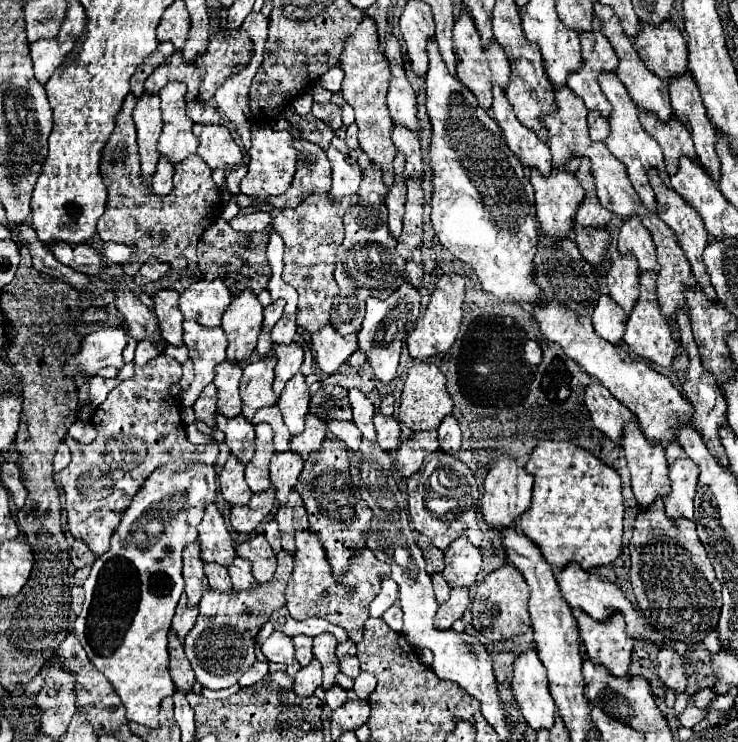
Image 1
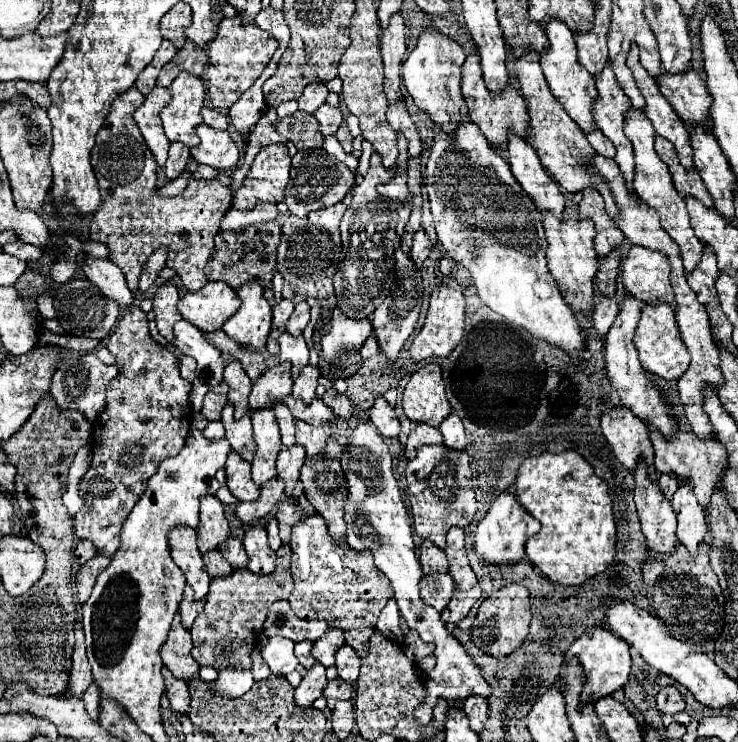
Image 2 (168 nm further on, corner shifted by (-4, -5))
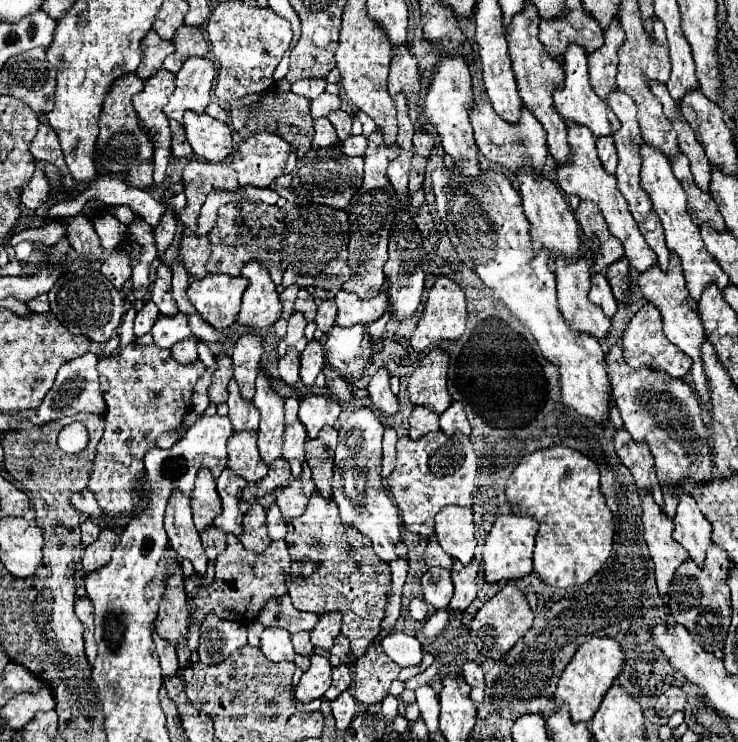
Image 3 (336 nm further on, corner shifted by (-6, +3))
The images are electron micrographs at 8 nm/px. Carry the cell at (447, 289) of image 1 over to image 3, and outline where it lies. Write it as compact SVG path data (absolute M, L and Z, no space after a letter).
M439 277L435 281L435 285L429 291L427 297L427 305L423 309L423 315L411 335L411 347L415 351L423 351L425 347L429 347L435 341L455 341L461 337L461 333L465 331L465 323L467 323L467 311L465 311L465 293L463 289L451 281L449 277Z

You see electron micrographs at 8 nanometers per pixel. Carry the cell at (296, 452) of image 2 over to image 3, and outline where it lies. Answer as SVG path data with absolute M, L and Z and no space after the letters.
M299 421L287 425L283 435L283 459L291 465L293 477L301 475L301 467L305 463L305 441L307 431Z

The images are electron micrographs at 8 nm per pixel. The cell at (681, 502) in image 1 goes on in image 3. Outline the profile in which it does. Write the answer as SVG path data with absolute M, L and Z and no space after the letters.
M689 493L681 495L673 523L673 537L677 539L677 543L687 549L687 553L695 559L699 567L703 567L705 551L711 545L711 523L709 519L705 519L697 501Z

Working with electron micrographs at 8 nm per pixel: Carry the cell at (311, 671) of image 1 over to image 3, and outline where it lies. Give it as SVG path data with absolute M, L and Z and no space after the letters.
M311 655L311 667L301 675L299 685L295 687L295 699L299 703L309 703L315 697L323 697L323 693L331 685L331 663L323 655Z

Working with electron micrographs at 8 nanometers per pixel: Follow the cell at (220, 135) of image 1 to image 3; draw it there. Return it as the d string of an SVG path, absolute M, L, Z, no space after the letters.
M185 111L183 125L189 145L201 159L209 163L219 163L231 155L233 133L229 125L219 123L205 113L197 115L193 111Z

